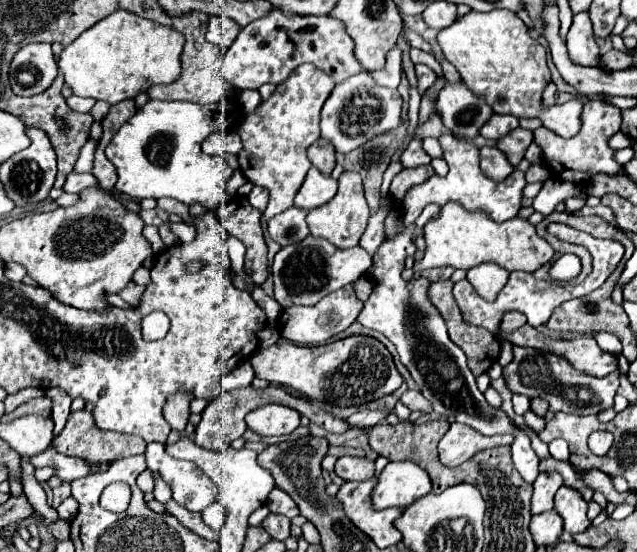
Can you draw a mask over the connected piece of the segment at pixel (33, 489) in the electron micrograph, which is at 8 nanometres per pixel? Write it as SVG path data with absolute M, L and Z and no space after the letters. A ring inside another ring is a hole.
M22 457L21 466L23 469L22 486L23 492L28 497L35 511L44 515L48 523L58 519L57 511L47 503L46 493L34 476L35 467L29 459Z

